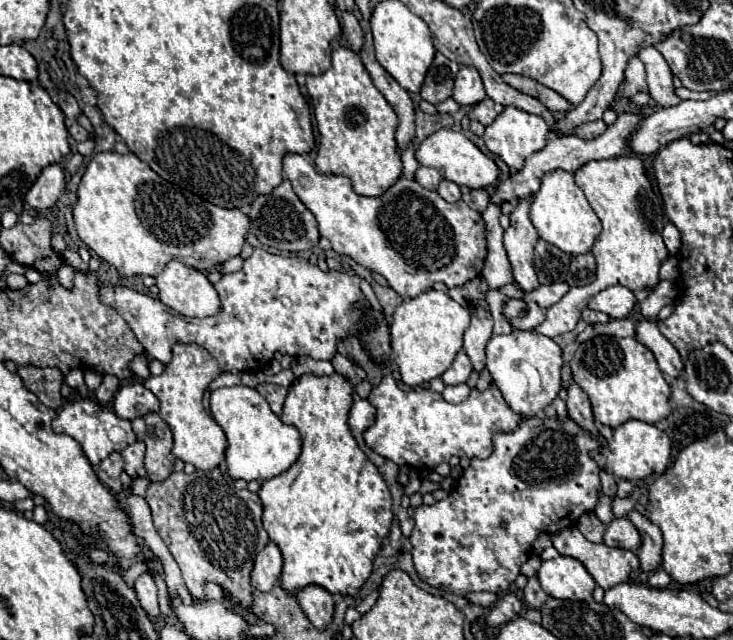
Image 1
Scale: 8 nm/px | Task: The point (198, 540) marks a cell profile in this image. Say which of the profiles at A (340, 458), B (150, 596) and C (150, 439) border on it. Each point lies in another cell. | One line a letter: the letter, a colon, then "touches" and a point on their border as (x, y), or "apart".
A: touches (261, 517)
B: apart
C: touches (161, 480)

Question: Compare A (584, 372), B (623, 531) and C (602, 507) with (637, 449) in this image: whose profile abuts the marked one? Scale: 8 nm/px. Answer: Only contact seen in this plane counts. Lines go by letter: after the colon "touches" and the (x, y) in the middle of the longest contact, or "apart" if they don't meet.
A: touches (635, 419)
B: apart
C: apart

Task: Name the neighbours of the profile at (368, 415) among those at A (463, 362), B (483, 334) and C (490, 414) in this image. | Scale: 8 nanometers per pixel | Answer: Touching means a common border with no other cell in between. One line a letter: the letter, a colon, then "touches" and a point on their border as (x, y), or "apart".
A: apart
B: apart
C: touches (374, 414)

